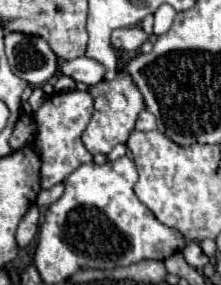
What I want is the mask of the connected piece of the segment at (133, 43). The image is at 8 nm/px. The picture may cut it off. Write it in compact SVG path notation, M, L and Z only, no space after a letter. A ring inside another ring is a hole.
M118 28L118 30L114 30L112 32L112 36L110 36L110 42L112 42L112 46L116 48L116 50L126 50L126 52L134 52L134 50L138 50L140 48L140 44L144 42L144 40L148 40L150 36L142 30L142 28Z

